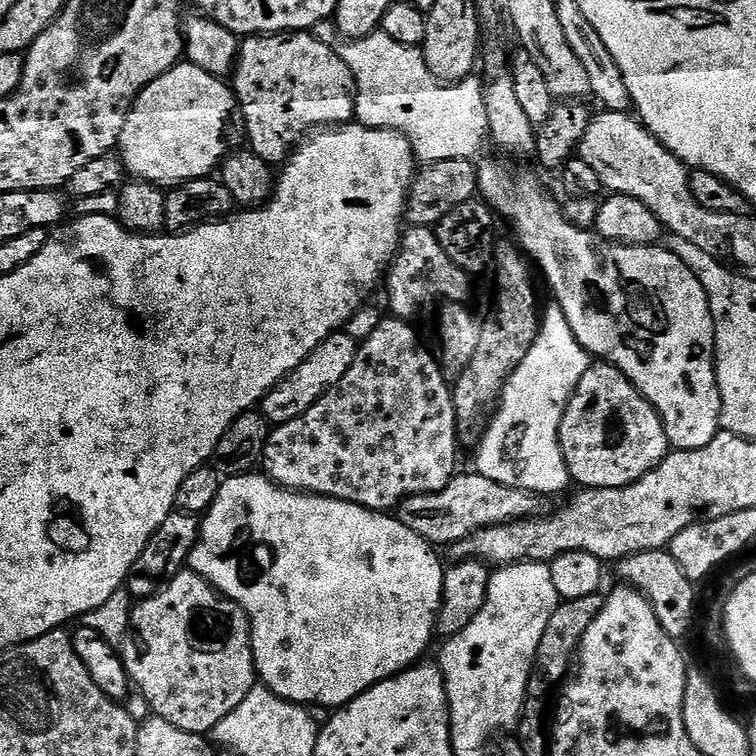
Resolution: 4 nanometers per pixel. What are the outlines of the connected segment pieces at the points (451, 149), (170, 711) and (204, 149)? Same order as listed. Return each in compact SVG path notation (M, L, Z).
M379 30L357 40L344 40L338 51L342 62L350 66L356 80L355 119L368 128L389 128L410 142L412 154L421 165L446 162L450 158L472 160L475 152L489 139L484 84L479 79L459 80L456 84L441 84L430 74L420 48L407 48L394 42L390 34Z
M182 570L173 580L167 581L161 587L159 592L146 600L139 601L133 607L132 619L129 622L128 636L125 637L122 645L122 655L124 665L131 678L135 691L144 695L144 700L149 704L151 715L160 716L166 722L170 722L174 726L178 726L178 730L186 730L187 732L198 732L201 734L211 733L213 728L218 726L218 722L222 722L222 718L226 718L226 714L230 714L230 710L234 710L246 698L246 694L250 694L250 690L257 687L258 677L256 674L256 660L252 657L252 630L248 622L248 616L239 608L232 600L227 600L225 596L220 595L207 580L203 580L197 572L191 570Z
M181 62L156 80L151 80L136 96L126 118L126 126L122 126L118 154L129 177L149 180L151 184L161 186L184 184L194 178L212 176L221 167L224 157L230 152L224 135L231 128L239 129L241 124L236 94L231 87L221 77L211 76L198 66Z

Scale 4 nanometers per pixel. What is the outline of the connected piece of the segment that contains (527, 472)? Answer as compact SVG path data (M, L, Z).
M558 306L544 308L540 329L520 365L506 382L504 393L488 431L478 446L480 453L476 456L475 471L479 475L490 478L490 482L498 482L502 486L517 488L523 492L534 492L538 496L555 497L555 492L563 490L570 484L566 458L560 445L560 427L566 406L570 402L572 392L578 386L582 374L594 363L593 357L574 338L574 330L570 330L570 322L566 322L566 314Z

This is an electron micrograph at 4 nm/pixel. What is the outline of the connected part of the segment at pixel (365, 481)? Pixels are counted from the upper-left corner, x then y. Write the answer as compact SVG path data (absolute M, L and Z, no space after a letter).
M384 318L372 336L359 345L354 366L346 378L331 388L306 414L294 422L275 425L269 431L263 471L268 479L293 492L310 492L335 500L354 502L375 512L391 513L411 496L434 494L457 475L456 411L450 382L442 374L440 361L420 341L409 321Z

